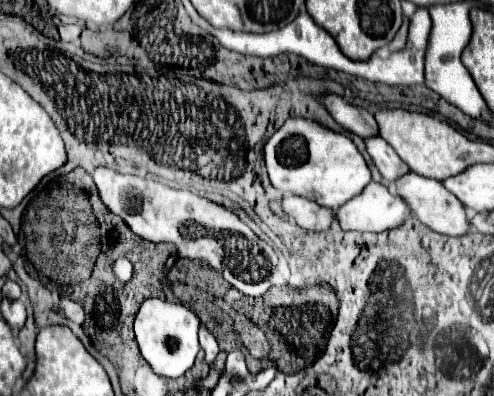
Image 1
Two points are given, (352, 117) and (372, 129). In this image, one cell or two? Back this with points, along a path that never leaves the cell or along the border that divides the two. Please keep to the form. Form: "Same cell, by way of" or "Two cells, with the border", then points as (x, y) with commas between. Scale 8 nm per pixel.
Same cell, by way of (362, 128)

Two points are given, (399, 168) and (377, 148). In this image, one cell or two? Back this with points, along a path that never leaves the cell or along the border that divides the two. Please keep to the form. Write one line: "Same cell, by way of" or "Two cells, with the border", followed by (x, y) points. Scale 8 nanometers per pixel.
Same cell, by way of (397, 168)

